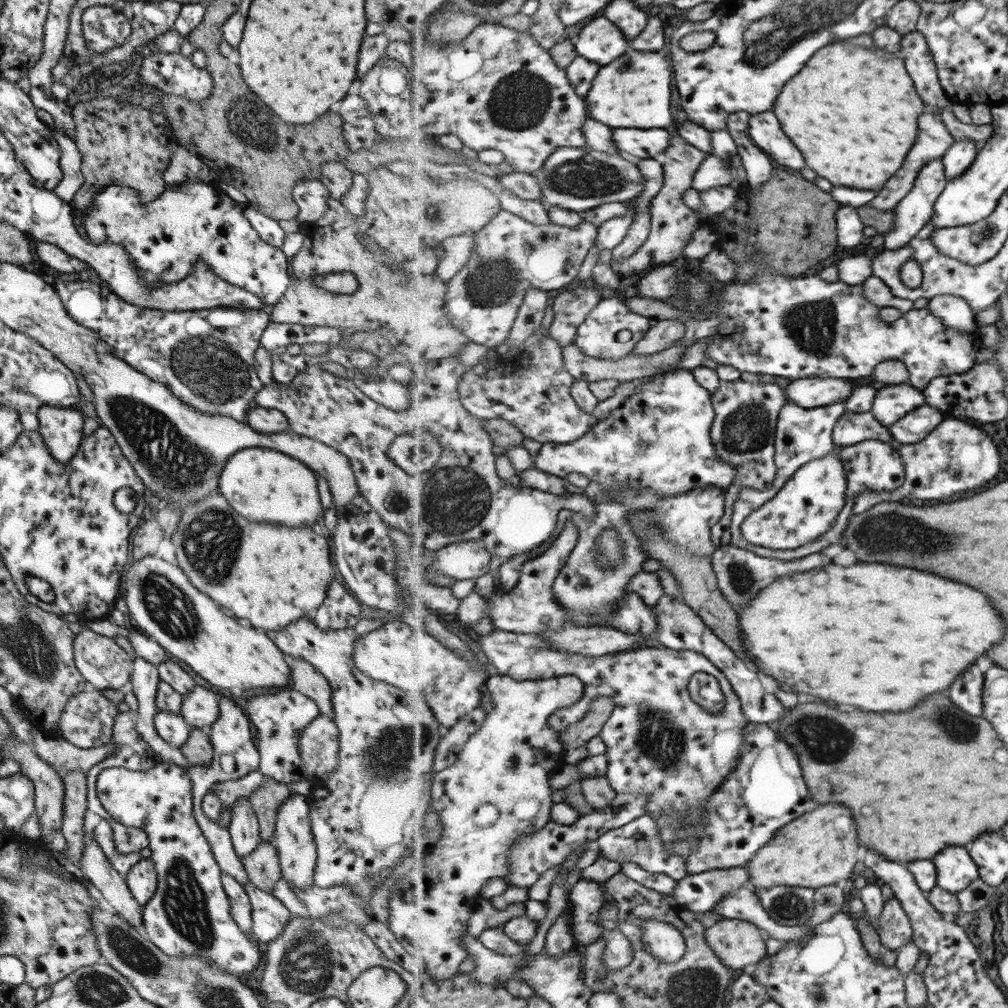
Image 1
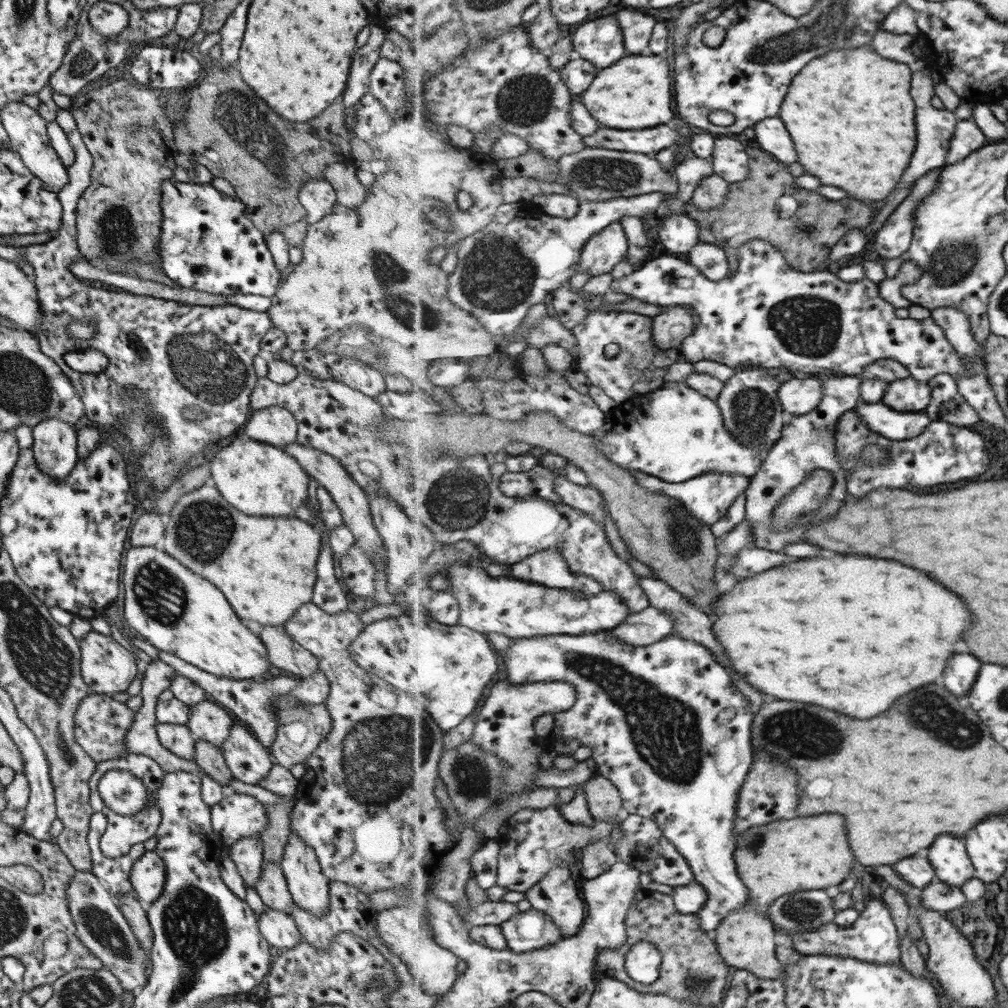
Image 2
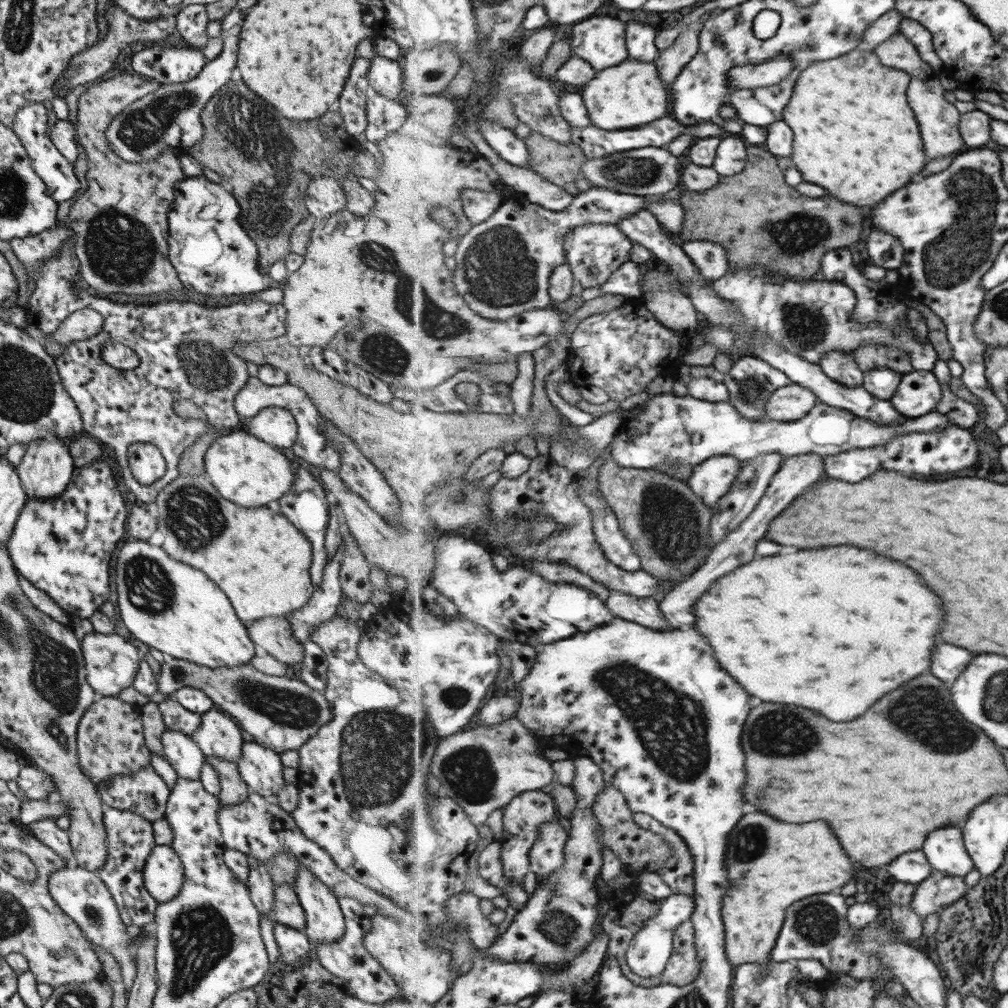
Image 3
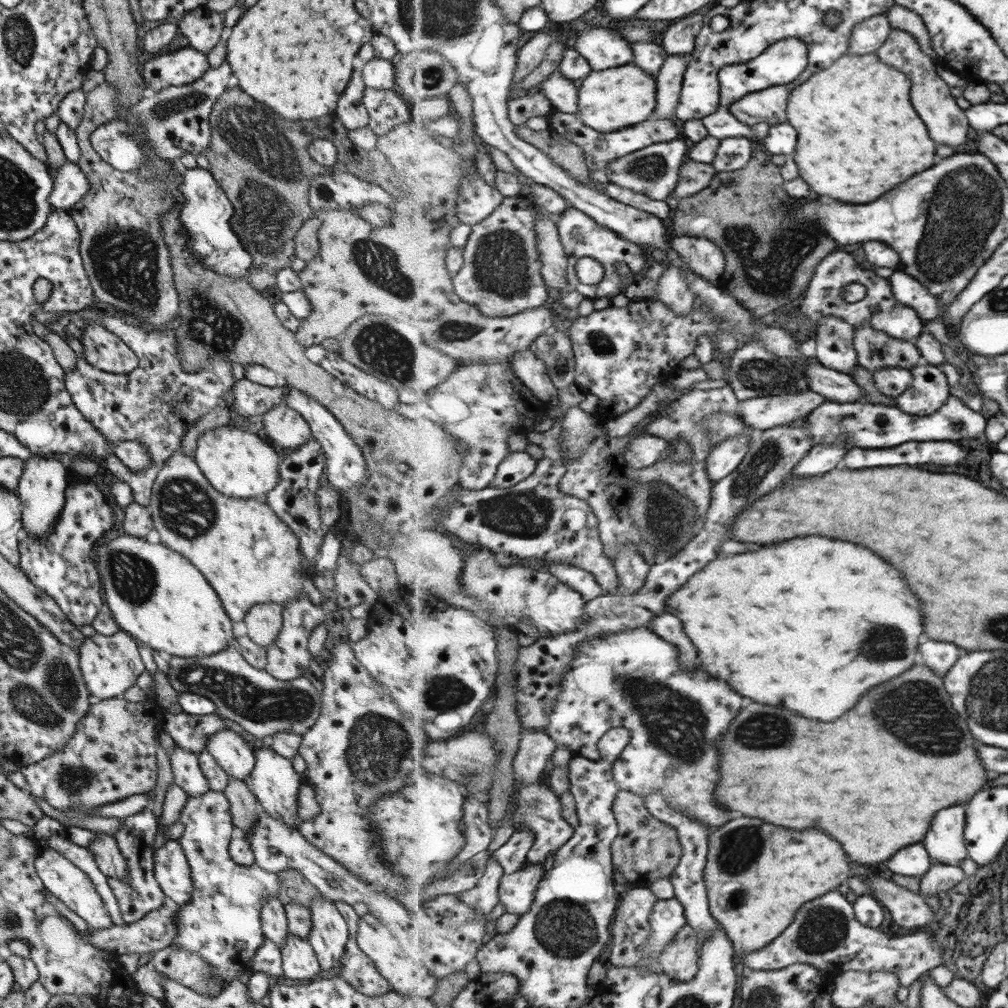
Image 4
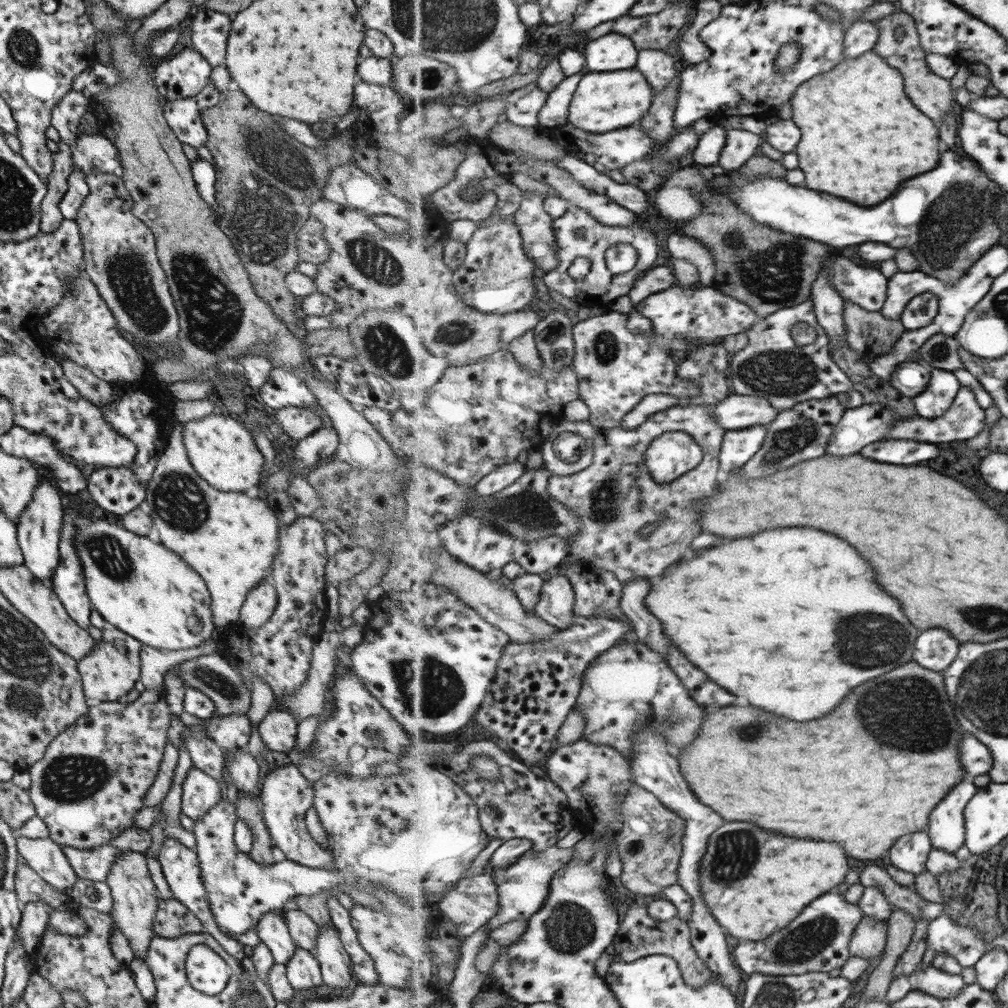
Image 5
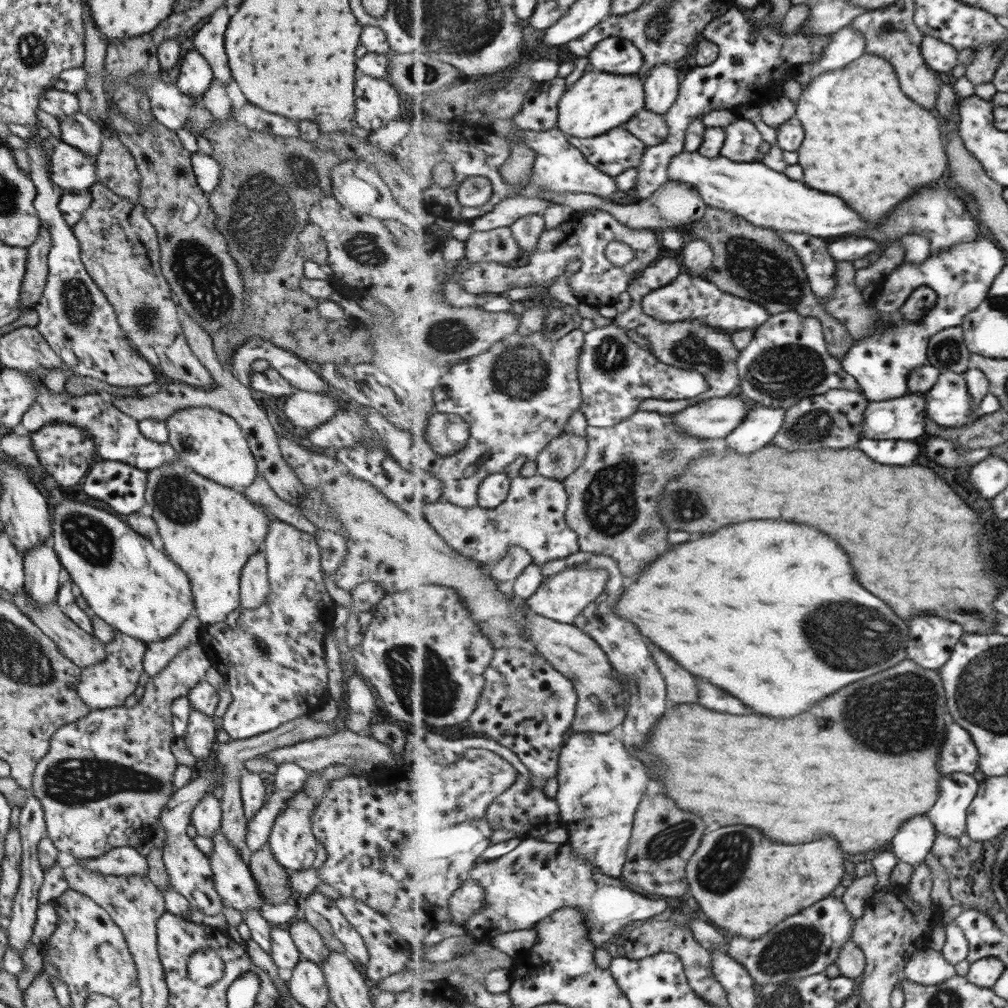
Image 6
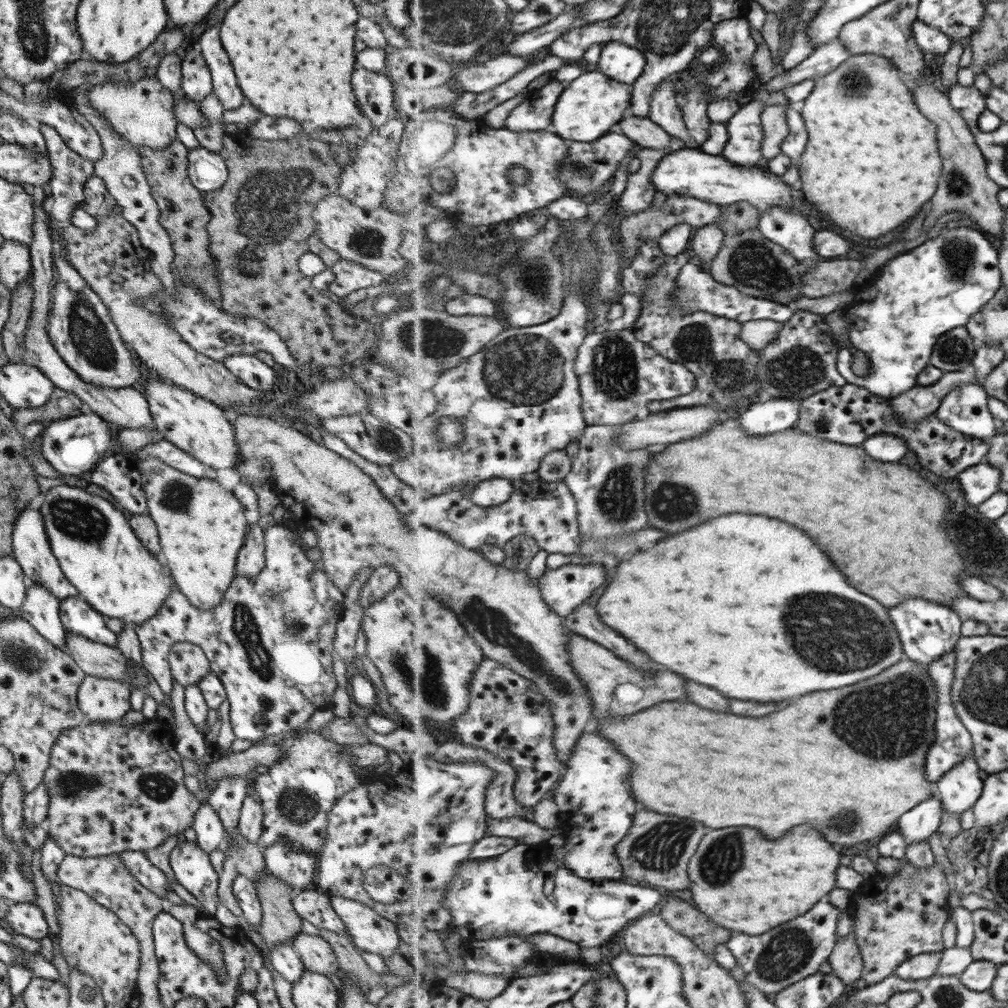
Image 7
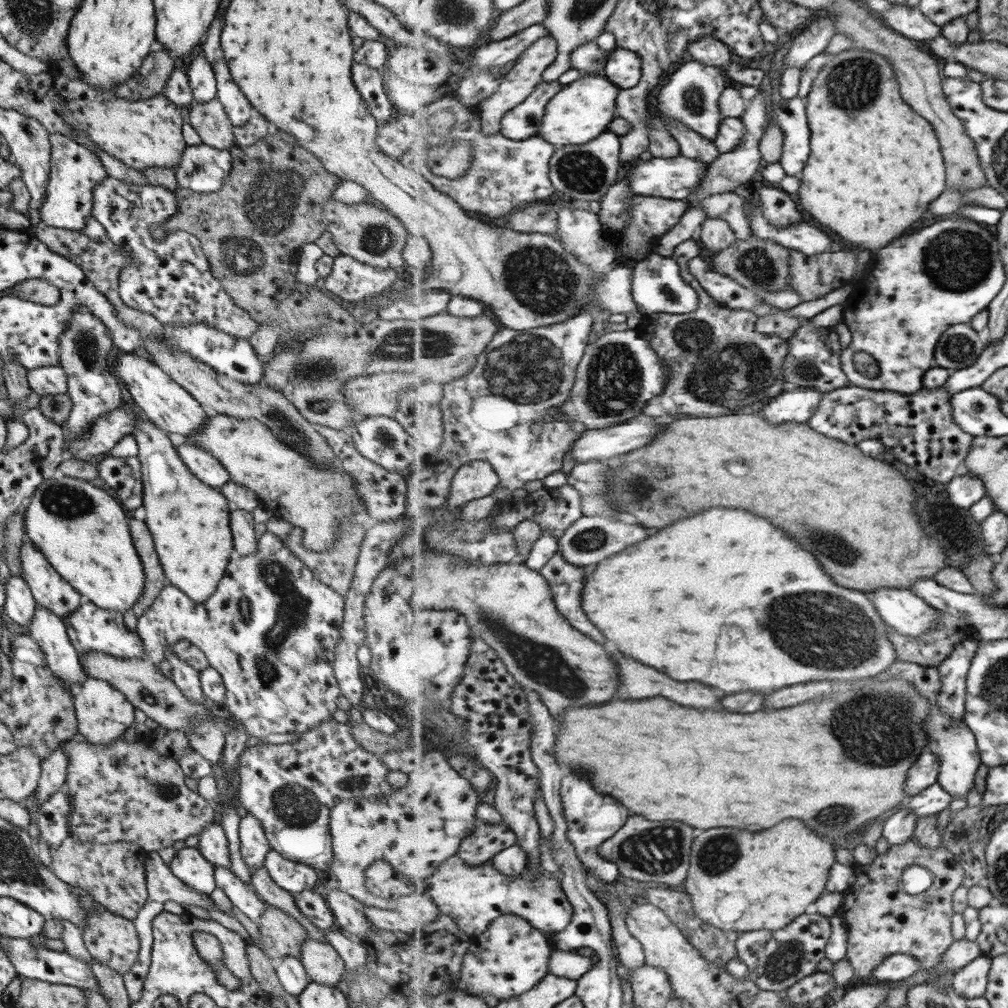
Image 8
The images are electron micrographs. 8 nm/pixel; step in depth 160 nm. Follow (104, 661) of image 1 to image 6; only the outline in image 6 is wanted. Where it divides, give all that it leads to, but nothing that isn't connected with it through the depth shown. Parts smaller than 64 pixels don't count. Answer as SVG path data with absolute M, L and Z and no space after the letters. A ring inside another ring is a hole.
M115 629L112 632L113 640L104 644L105 662L80 668L76 691L91 711L121 706L123 700L135 690L137 678L142 672L141 660L146 649L145 642Z

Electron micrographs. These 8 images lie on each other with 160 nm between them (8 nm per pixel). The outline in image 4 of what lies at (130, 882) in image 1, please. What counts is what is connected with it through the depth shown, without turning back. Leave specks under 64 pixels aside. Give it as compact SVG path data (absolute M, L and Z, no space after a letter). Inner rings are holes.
M165 841L161 849L157 849L152 853L152 859L152 873L164 896L179 906L188 903L192 893L190 870L184 855L184 850L181 850L177 841Z

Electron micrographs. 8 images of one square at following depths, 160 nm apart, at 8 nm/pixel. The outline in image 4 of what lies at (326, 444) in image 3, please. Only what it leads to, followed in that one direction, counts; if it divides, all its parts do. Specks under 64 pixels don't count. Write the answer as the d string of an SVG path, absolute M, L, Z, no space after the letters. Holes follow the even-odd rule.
M245 378L234 381L231 411L237 419L257 420L266 410L281 404L286 388L261 386Z

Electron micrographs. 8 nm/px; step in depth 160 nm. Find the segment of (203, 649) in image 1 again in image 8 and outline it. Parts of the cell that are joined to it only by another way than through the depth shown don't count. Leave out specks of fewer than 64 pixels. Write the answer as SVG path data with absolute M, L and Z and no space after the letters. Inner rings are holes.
M61 476L61 478L46 478L34 490L34 493L30 495L29 501L24 507L23 530L29 542L33 544L33 548L39 550L39 554L45 558L46 562L49 562L49 564L57 571L57 574L79 595L85 596L85 598L87 598L89 602L92 602L97 608L115 610L123 613L125 610L129 610L132 607L132 604L137 602L137 599L141 597L143 583L145 583L145 578L143 578L143 568L141 568L141 562L139 562L135 548L133 547L133 544L131 544L130 533L125 520L127 520L127 518L125 518L125 512L123 512L122 505L118 501L115 501L109 494L105 493L105 491L95 487L90 481Z

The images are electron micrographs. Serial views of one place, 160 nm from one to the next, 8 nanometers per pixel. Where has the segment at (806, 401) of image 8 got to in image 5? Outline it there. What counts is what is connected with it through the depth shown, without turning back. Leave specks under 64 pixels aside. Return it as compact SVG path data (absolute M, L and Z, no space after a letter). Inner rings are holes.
M769 425L751 426L748 429L730 430L724 436L720 452L720 468L730 473L751 461L769 436Z

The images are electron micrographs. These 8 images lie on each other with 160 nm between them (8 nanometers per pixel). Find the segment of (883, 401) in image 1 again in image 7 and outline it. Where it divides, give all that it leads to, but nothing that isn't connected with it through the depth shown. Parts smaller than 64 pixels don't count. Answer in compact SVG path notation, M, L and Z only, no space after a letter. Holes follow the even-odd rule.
M977 382L958 384L944 396L936 415L959 432L989 440L997 435L997 419L988 407L990 395Z

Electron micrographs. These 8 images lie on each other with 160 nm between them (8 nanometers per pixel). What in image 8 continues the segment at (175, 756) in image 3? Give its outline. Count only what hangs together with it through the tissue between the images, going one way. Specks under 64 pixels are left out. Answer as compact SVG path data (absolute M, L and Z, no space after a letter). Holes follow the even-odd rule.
M218 822L209 823L201 829L198 835L196 849L202 854L202 857L213 867L222 866L228 869L227 841L220 824Z

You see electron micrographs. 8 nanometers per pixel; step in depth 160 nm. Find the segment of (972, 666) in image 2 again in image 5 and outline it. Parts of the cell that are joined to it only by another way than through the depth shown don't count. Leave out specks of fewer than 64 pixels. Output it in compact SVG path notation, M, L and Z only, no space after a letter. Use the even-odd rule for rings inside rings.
M937 626L923 630L916 640L913 661L929 670L937 672L947 670L956 661L962 645L951 636L952 634L939 630Z

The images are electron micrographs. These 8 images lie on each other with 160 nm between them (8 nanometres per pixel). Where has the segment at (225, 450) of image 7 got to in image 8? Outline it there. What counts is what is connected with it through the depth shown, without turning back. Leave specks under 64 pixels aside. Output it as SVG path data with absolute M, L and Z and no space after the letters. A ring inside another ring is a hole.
M123 353L117 358L112 370L112 373L125 384L135 406L163 433L192 436L206 424L208 416L203 407L142 353Z

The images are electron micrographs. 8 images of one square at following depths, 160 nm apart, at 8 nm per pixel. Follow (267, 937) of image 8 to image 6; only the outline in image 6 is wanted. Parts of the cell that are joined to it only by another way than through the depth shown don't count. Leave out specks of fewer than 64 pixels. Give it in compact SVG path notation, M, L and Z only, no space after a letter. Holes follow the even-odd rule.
M267 843L250 852L245 861L264 903L271 906L294 901L287 871L273 858Z

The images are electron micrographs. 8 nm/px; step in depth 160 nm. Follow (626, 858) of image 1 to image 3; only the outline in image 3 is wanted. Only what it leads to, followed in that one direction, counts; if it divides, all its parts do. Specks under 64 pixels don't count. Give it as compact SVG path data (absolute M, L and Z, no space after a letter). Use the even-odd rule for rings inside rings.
M637 812L635 819L645 829L656 831L672 846L672 857L665 861L665 868L655 872L671 886L674 894L692 894L696 898L696 858L685 839L650 814Z

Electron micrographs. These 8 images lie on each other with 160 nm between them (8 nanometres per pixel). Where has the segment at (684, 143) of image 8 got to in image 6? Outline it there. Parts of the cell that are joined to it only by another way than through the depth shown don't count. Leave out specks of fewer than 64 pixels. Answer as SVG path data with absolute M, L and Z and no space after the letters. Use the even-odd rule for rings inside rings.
M665 64L651 70L645 79L647 108L655 114L666 116L679 98L682 87L682 72Z

